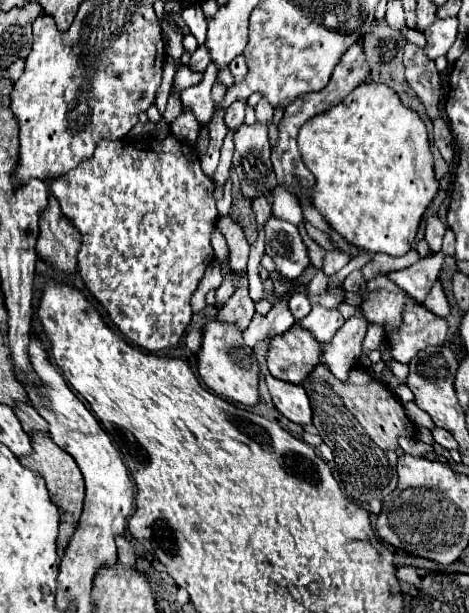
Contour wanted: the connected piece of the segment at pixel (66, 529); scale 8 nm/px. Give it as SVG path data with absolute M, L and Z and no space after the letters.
M41 431L31 433L31 445L33 445L33 451L29 455L19 457L19 461L25 467L43 475L49 495L51 495L51 501L59 507L59 513L61 513L59 521L61 523L59 523L59 535L57 535L57 553L59 553L59 557L63 557L63 549L65 549L67 541L71 539L71 533L75 531L75 521L79 521L79 513L83 509L83 497L85 497L83 477L79 473L79 467L75 465L75 461L71 461L71 457L67 457L67 453L63 453L63 449L59 449L47 433L41 433Z

